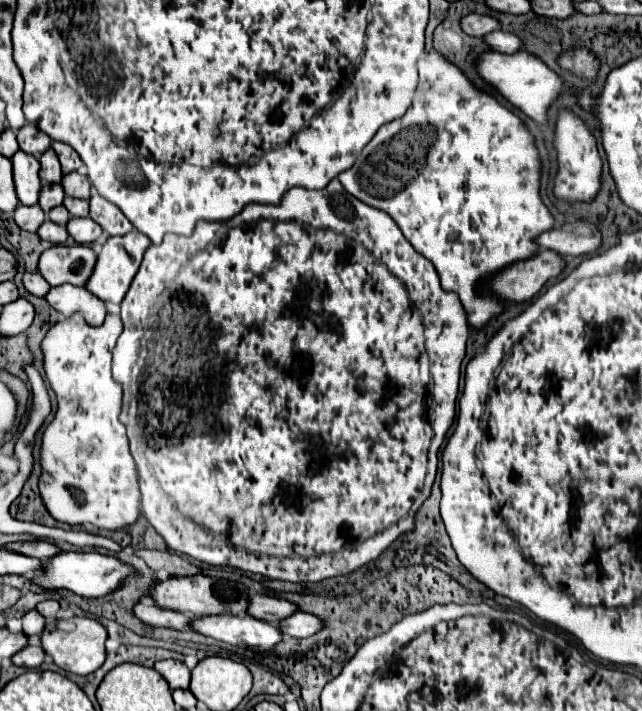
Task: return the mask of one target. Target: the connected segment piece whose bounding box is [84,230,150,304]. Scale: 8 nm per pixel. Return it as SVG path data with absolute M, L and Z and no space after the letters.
M132 230L126 236L110 236L106 240L106 244L102 246L102 250L98 254L98 260L94 264L92 276L88 278L84 288L88 292L92 292L96 298L100 298L102 302L120 304L124 294L128 292L128 286L130 286L134 274L138 272L138 266L140 266L142 256L144 256L148 246L150 246L150 240L146 240L146 236L142 236L138 230Z

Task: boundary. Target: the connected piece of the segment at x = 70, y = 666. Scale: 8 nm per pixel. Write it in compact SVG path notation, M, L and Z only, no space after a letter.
M74 616L67 620L58 620L54 630L46 628L42 632L42 648L44 648L44 652L48 656L52 656L56 666L60 666L66 672L78 674L78 676L88 676L88 674L96 672L104 664L104 660L106 660L104 640L106 640L104 626L87 616Z

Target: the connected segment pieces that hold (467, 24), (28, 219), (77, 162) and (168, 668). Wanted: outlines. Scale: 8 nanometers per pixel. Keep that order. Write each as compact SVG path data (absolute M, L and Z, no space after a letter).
M466 14L460 20L460 28L468 34L468 36L478 36L482 38L484 34L498 30L498 22L492 16L482 16L482 14Z
M18 206L14 210L14 222L18 224L18 228L26 230L26 232L36 232L38 226L44 222L44 212L38 206Z
M52 142L52 148L58 154L58 160L62 164L62 174L68 174L68 172L78 170L82 166L80 156L68 144L64 144L64 142Z
M160 660L158 664L154 664L154 670L164 676L172 690L188 688L190 684L190 670L180 660Z

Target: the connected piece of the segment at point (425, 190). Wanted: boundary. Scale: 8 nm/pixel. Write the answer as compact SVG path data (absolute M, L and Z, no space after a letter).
M424 52L424 54L420 56L420 60L418 60L418 74L420 74L420 84L418 84L418 90L416 90L414 100L412 100L410 108L406 110L406 114L404 114L402 118L392 120L392 122L388 122L386 126L382 126L382 128L376 132L376 136L374 136L374 138L364 146L364 150L358 154L354 166L348 168L346 172L342 172L342 174L338 176L338 180L342 182L342 186L344 186L344 190L346 190L348 194L352 194L354 198L366 202L368 206L374 206L374 208L378 208L378 210L388 212L388 214L396 220L396 224L398 224L400 230L404 232L406 240L408 240L424 258L428 258L428 260L434 264L434 268L438 270L442 288L454 290L454 292L460 296L462 306L464 306L464 310L468 312L470 324L474 324L474 326L480 328L480 326L484 326L492 316L500 314L502 308L504 308L504 304L502 304L500 300L492 298L492 296L476 296L476 294L474 294L476 284L478 284L482 278L486 278L486 276L498 272L502 266L508 266L508 264L512 264L512 262L516 262L516 260L524 260L524 258L534 256L534 254L538 252L538 246L534 244L534 238L536 238L542 230L548 230L550 226L554 226L554 218L550 216L548 208L542 204L540 192L538 192L538 188L540 188L540 160L538 160L538 150L536 150L536 146L534 146L534 140L532 140L530 132L528 132L528 130L524 128L524 124L520 122L520 118L516 118L506 106L498 104L492 96L486 96L486 94L478 92L478 90L470 84L470 80L468 80L454 64L450 64L444 56L440 56L438 52Z

